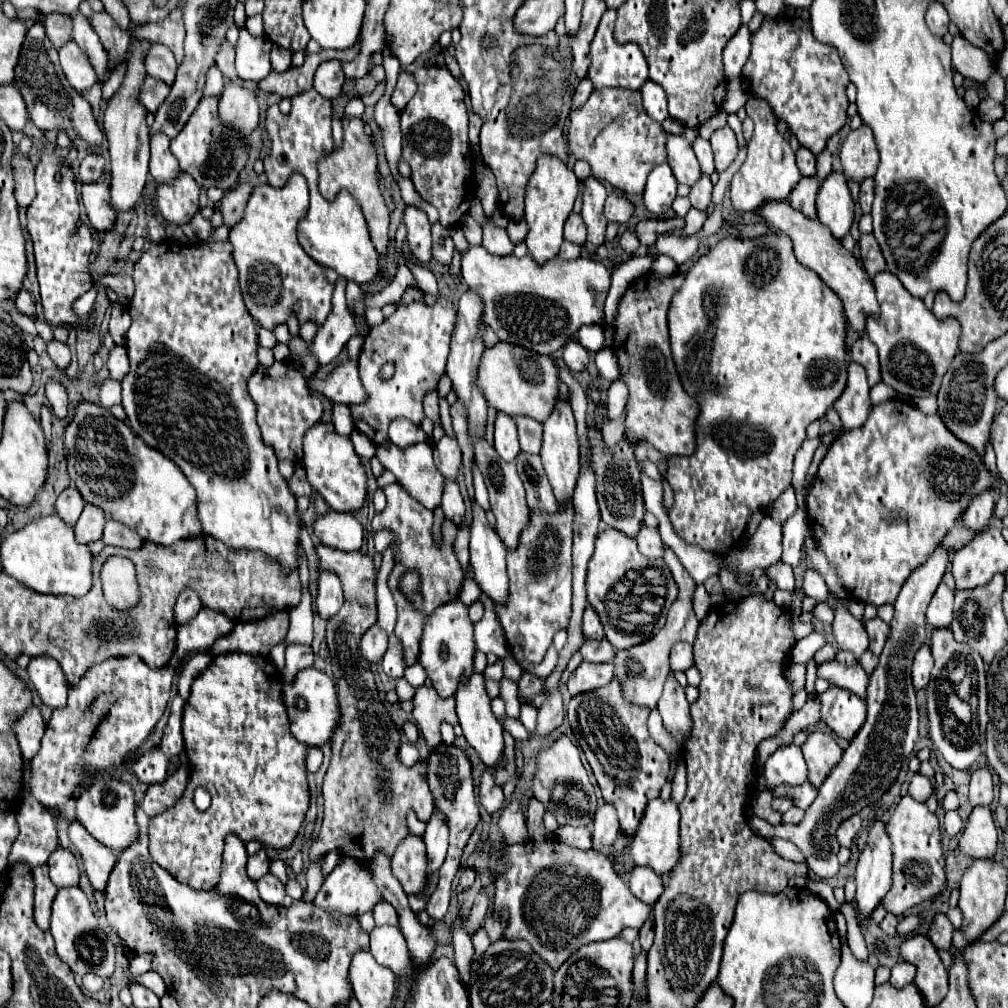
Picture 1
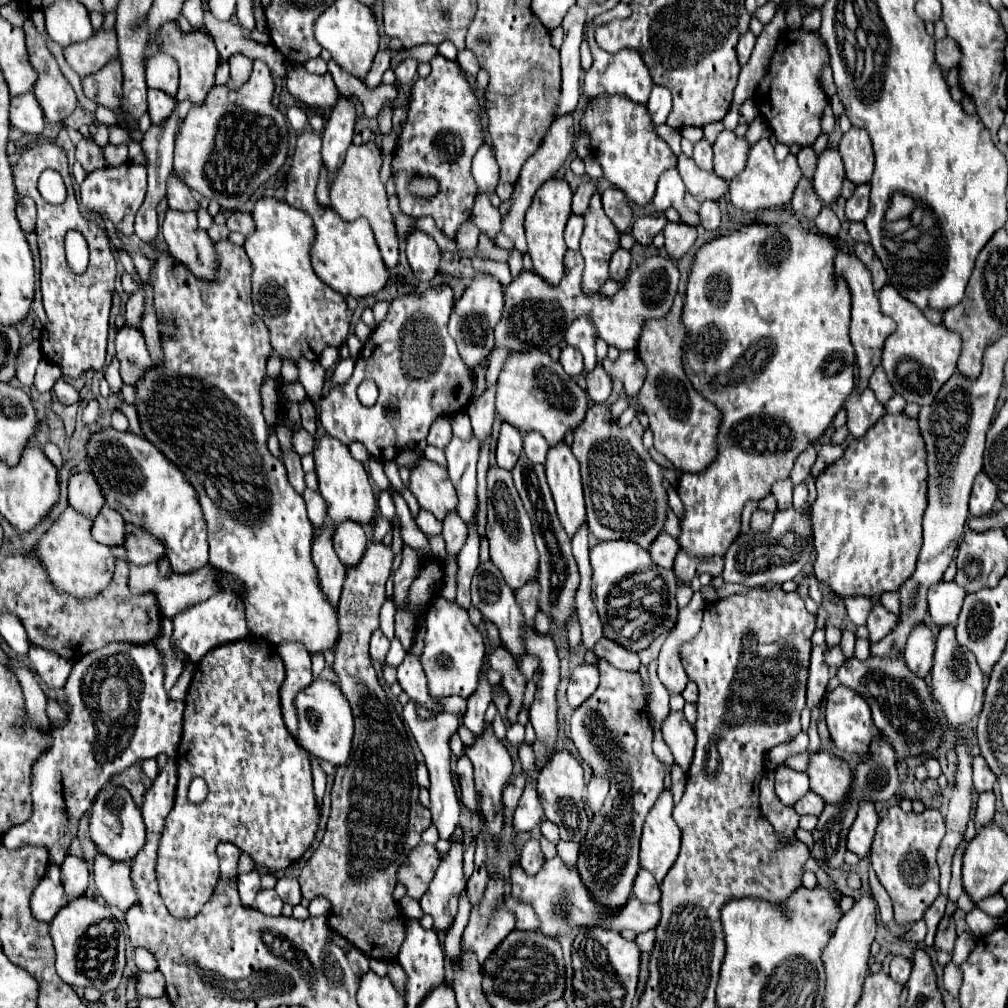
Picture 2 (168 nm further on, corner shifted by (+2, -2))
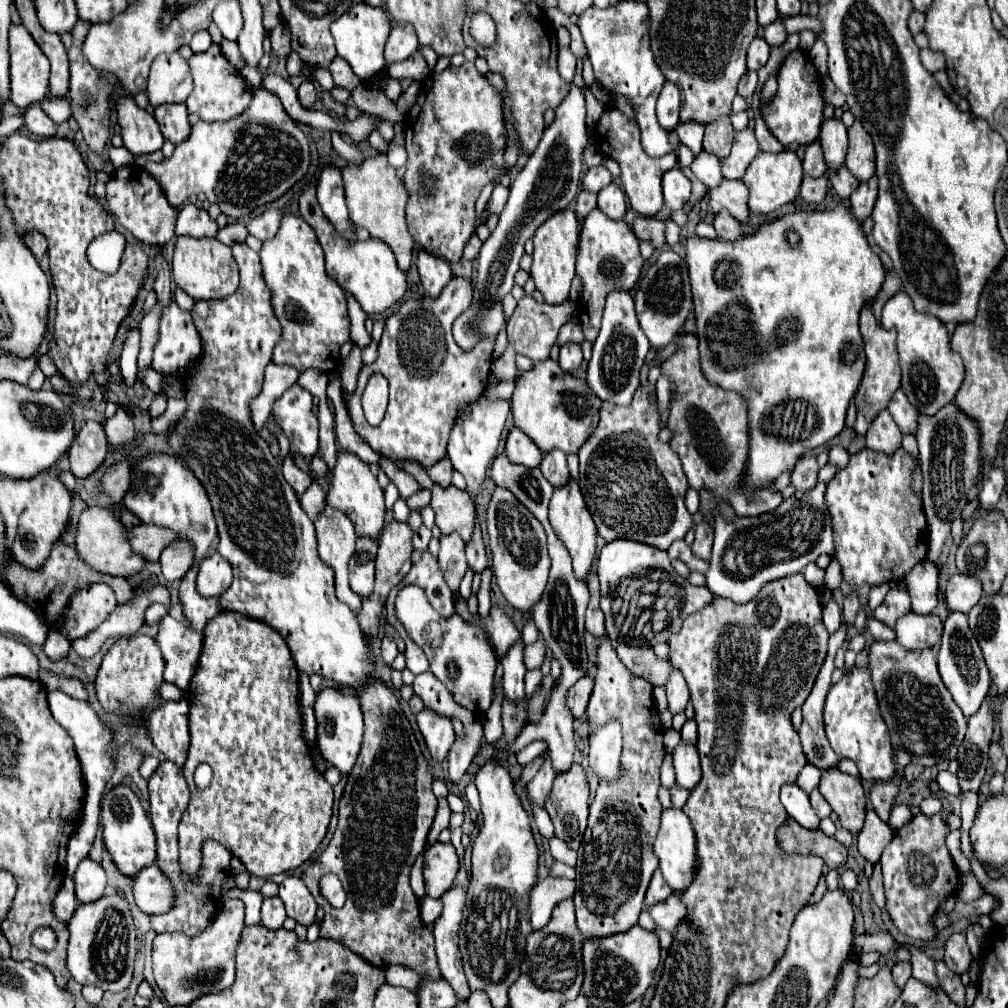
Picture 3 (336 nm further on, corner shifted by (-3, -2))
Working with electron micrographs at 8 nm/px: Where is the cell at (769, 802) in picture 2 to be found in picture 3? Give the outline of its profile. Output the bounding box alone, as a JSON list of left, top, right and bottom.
[779,816,847,868]

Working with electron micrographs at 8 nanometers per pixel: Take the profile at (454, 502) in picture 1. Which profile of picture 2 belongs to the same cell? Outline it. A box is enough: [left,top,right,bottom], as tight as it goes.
[442,512,468,560]

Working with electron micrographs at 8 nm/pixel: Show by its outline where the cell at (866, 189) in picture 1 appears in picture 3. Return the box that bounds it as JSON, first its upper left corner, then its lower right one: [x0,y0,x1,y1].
[849,178,877,222]

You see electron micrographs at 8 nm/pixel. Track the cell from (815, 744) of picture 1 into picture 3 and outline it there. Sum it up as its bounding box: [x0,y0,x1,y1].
[819,768,867,830]

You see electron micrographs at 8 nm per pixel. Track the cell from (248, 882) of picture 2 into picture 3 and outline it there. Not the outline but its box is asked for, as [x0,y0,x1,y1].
[153,900,243,1004]

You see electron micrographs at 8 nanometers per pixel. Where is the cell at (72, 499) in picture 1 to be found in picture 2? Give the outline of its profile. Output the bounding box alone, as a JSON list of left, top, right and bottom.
[68,472,106,518]

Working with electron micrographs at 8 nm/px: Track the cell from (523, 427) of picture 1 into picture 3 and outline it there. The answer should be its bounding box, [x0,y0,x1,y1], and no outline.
[539,450,569,486]

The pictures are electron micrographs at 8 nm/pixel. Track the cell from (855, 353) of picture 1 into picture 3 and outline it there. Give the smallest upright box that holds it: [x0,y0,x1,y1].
[887,390,919,432]

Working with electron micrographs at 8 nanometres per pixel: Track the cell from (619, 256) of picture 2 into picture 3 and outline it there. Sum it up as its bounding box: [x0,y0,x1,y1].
[587,290,651,404]

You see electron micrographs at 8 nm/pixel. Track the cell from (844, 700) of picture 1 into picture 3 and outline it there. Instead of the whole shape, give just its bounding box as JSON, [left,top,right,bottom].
[823,668,895,780]

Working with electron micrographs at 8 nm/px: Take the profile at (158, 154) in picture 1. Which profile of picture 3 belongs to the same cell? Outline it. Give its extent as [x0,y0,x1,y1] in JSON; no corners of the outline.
[175,204,219,236]

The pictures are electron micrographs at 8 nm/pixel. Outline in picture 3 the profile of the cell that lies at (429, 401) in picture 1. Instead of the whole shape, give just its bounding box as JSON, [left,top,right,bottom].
[427,456,451,486]

